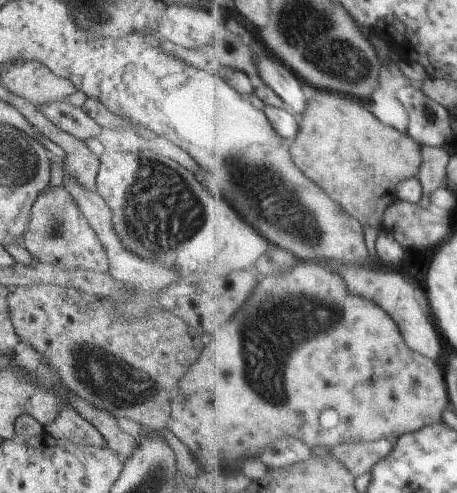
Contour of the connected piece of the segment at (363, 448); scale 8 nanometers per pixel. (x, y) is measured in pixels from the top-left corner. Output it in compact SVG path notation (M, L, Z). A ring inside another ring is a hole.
M378 439L375 442L342 443L330 454L343 463L356 477L369 474L375 464L387 458L394 449L394 441Z

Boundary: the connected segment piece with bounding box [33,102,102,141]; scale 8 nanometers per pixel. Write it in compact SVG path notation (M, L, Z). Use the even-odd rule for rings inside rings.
M51 102L51 104L43 104L43 106L33 106L63 132L79 140L95 139L101 133L101 126L91 116L87 116L81 108L69 103Z

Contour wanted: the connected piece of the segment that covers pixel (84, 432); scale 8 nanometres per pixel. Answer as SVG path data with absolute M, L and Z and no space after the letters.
M68 402L59 406L55 420L45 424L42 427L42 432L53 439L67 439L73 444L106 447L104 438L95 426L81 417Z

